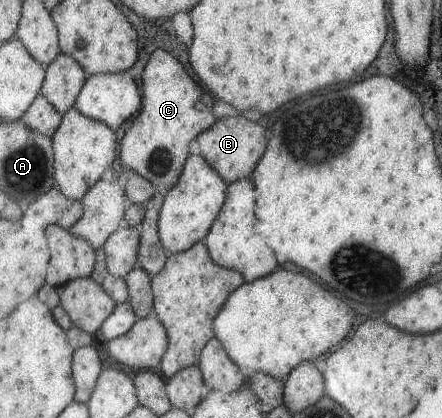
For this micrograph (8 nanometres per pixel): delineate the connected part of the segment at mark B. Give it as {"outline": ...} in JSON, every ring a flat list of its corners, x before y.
{"outline":[[244,116,221,117,194,140,204,161,227,183,247,178,262,157,267,146,264,128]]}

